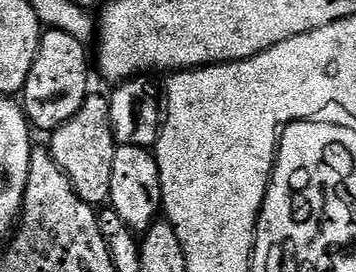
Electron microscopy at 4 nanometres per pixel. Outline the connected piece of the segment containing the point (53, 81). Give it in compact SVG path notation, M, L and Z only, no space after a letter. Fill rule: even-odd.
M63 31L41 32L39 49L35 55L31 72L28 73L26 86L20 92L20 103L26 112L27 120L35 128L38 127L45 133L52 133L68 117L72 117L84 105L88 94L86 82L90 79L90 67L86 64L87 44L76 41Z

